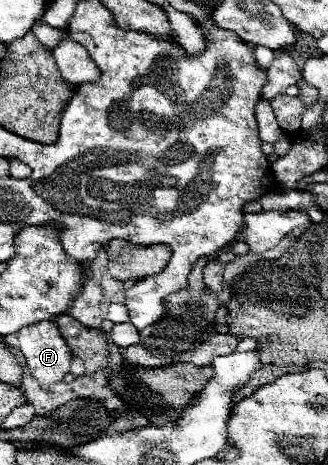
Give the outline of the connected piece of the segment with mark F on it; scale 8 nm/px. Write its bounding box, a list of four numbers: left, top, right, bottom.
[18,321,72,385]

